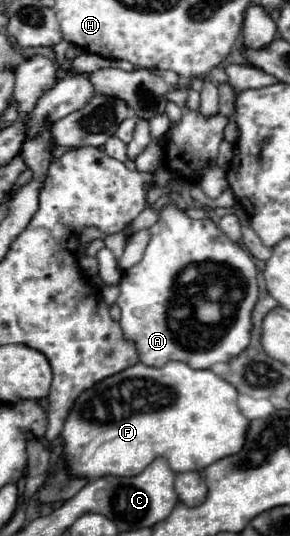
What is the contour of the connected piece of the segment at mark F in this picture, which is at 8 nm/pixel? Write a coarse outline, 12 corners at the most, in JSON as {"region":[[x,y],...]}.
{"region":[[181,361],[81,393],[73,473],[201,471],[245,445],[239,391]]}

